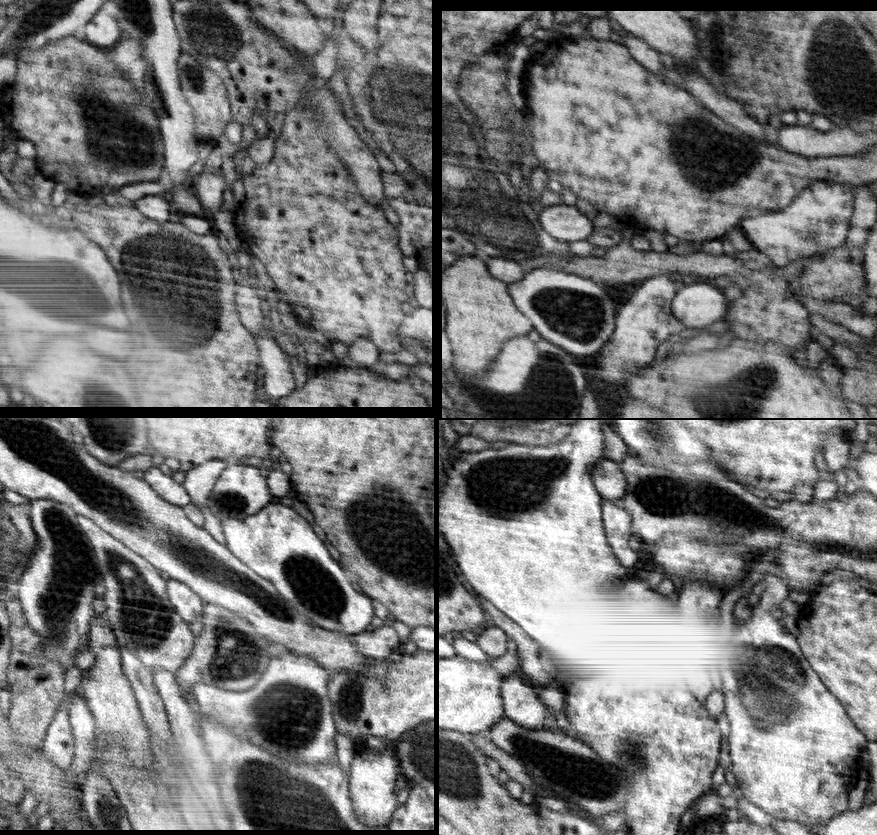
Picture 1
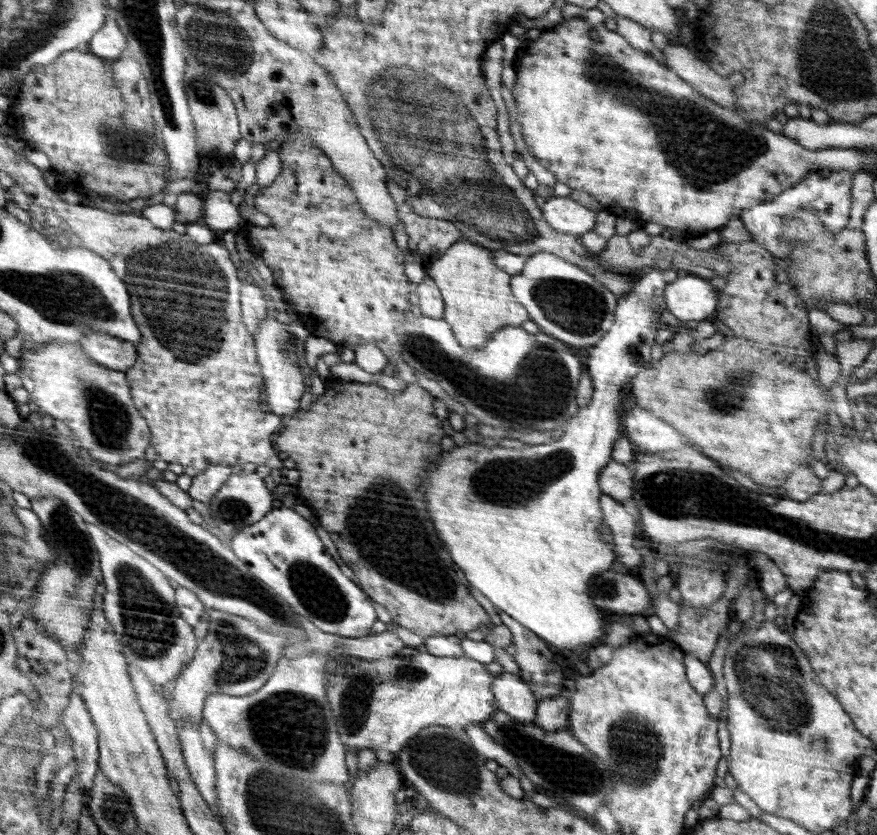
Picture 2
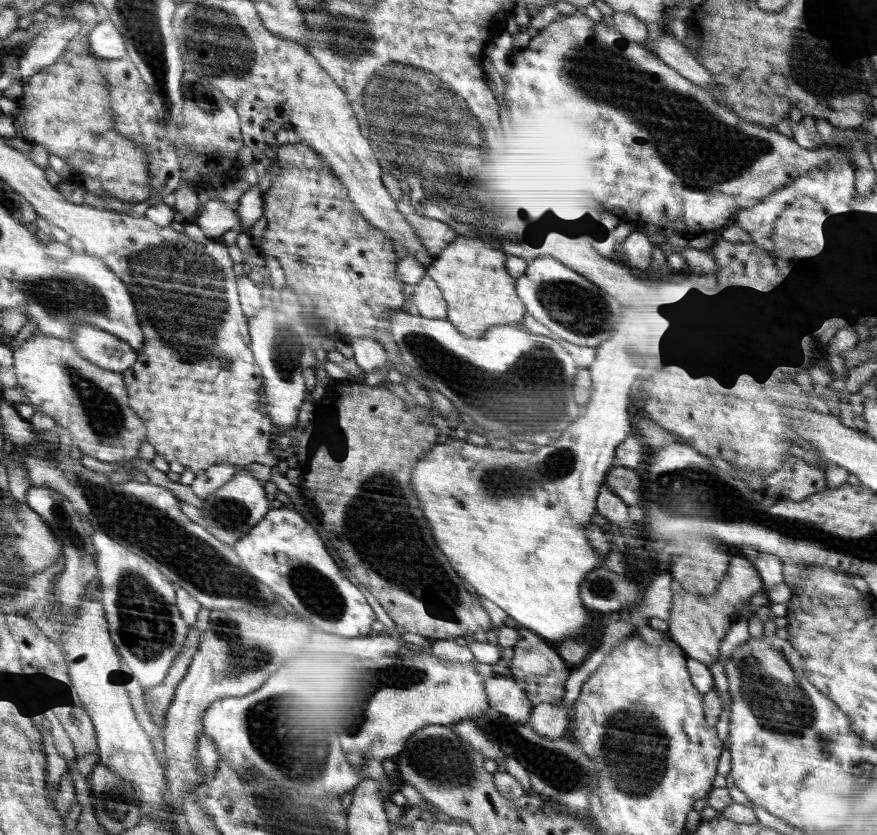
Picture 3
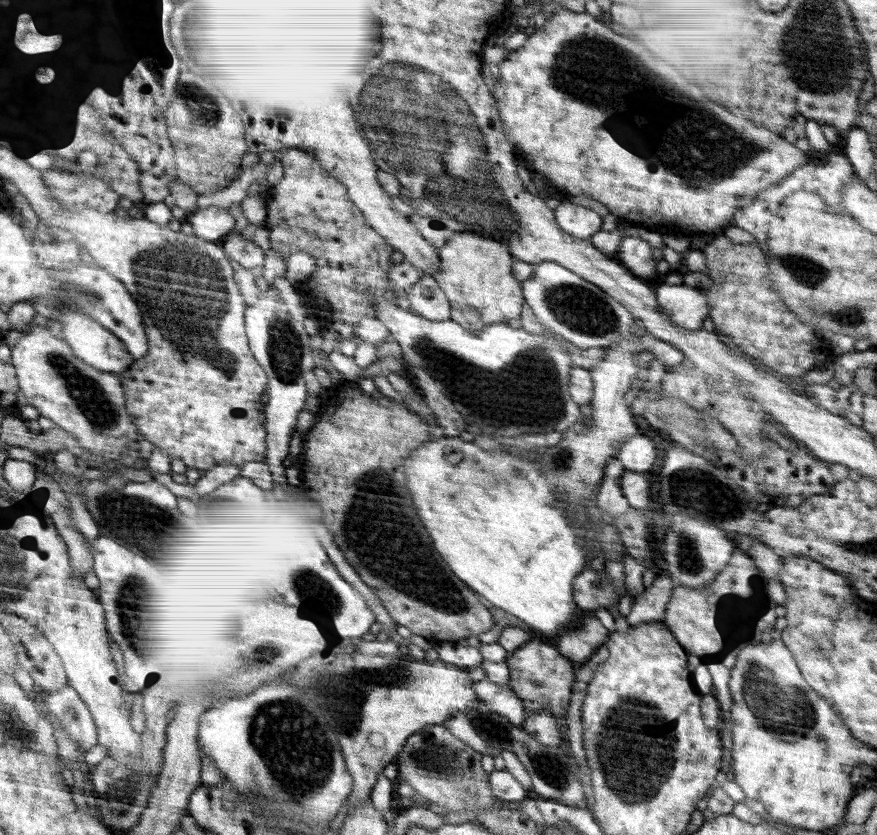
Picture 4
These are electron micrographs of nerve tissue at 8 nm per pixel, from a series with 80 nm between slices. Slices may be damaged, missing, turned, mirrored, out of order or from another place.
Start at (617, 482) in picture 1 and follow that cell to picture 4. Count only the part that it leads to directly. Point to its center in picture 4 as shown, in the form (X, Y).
(636, 486)

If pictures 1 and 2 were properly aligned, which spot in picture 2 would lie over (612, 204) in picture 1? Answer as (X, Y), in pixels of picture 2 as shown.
(609, 194)

